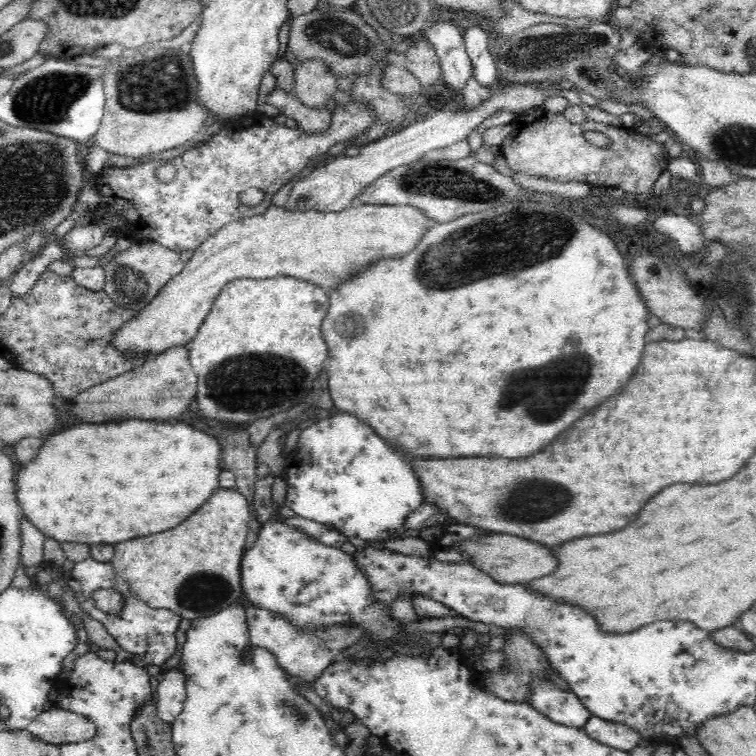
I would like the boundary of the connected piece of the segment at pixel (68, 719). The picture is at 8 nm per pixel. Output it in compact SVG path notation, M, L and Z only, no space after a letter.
M55 704L48 712L40 714L28 731L48 744L71 744L88 741L95 735L94 721L85 714L58 708Z

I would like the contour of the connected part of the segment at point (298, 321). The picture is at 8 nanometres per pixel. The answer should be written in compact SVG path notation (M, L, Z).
M293 276L240 278L228 282L200 326L198 335L188 344L190 366L198 376L194 405L216 421L251 424L261 418L281 418L294 407L294 402L298 405L310 396L312 382L328 360L328 346L320 332L326 312L327 292Z

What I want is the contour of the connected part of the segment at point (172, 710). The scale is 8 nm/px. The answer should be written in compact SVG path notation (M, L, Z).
M177 666L164 669L162 672L163 676L158 684L158 717L164 723L173 725L182 713L186 702L186 677Z

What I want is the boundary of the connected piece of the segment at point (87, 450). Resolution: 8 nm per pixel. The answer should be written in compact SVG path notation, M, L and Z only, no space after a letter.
M122 420L122 422L110 422L110 424L80 424L74 426L66 432L60 432L56 436L44 438L36 460L30 460L28 464L22 466L22 470L18 473L16 480L16 497L18 503L22 507L22 514L28 521L32 522L38 530L42 531L47 538L56 539L59 543L75 542L86 544L116 544L116 542L124 542L136 536L148 536L148 534L158 534L164 530L170 530L178 524L182 524L184 520L188 520L218 488L218 478L222 471L220 464L220 456L222 456L222 447L220 441L214 435L202 430L196 430L192 426L188 426L186 422L178 422L178 424L166 424L166 422L154 422L154 420Z

